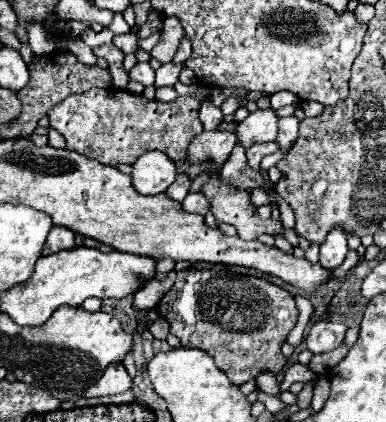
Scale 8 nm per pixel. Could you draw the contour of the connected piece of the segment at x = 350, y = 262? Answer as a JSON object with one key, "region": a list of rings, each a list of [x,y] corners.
{"region":[[[348,251],[348,255],[346,255],[346,259],[344,259],[344,263],[340,265],[340,267],[336,267],[336,271],[332,273],[334,275],[334,279],[342,279],[354,265],[358,263],[358,251]]]}

